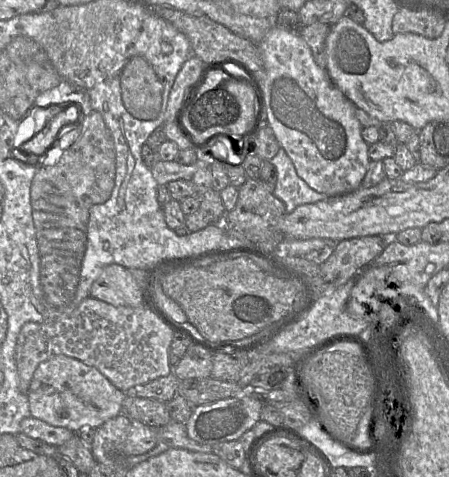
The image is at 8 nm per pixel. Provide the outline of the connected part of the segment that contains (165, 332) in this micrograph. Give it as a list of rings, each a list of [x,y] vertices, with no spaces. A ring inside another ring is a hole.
[[[88,297],[67,315],[23,325],[15,348],[19,389],[28,393],[34,372],[41,362],[66,355],[97,368],[116,388],[126,392],[172,373],[169,347],[173,335],[169,326],[142,305],[137,308],[116,307]]]

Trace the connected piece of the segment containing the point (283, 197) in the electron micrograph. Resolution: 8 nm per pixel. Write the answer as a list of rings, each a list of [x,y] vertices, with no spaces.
[[[280,149],[271,163],[277,171],[277,182],[273,194],[285,204],[286,213],[291,213],[302,204],[310,204],[327,199],[298,176],[293,162],[284,149]]]

